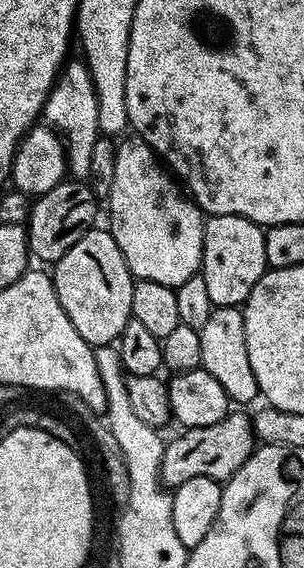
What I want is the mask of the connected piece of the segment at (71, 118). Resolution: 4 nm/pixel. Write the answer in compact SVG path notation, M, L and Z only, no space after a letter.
M66 61L59 77L45 102L43 118L63 139L67 170L73 176L87 176L91 170L91 148L98 133L99 104L93 87L93 77L84 61Z

